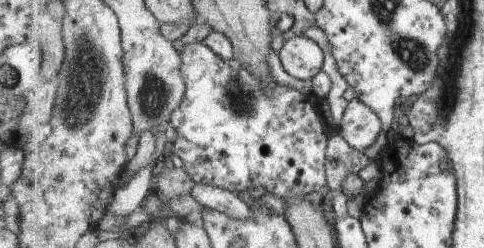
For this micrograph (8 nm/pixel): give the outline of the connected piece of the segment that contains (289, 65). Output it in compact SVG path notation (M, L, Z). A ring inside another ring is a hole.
M296 36L287 41L277 55L285 72L293 78L305 81L313 79L321 71L325 59L323 49L305 36Z

